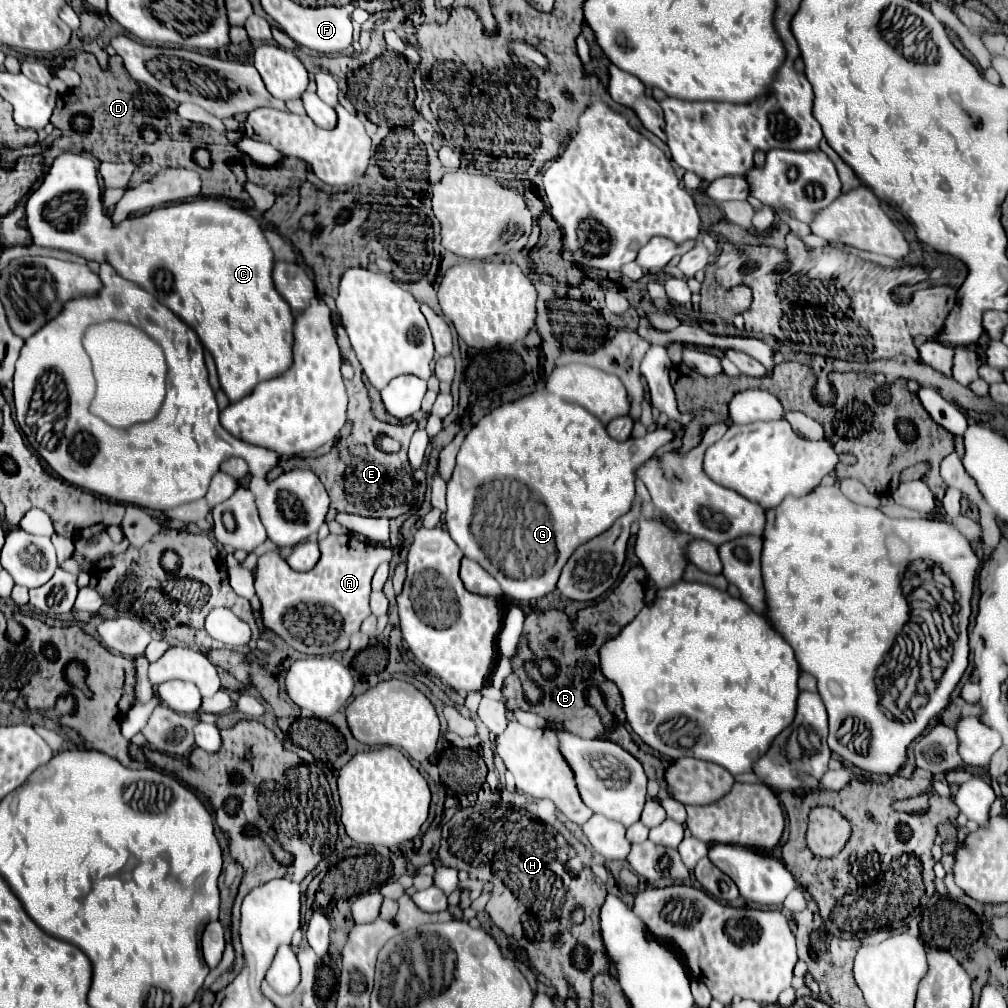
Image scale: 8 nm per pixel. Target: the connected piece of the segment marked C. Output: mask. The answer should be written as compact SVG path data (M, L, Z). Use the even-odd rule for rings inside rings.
M62 153L52 163L40 189L26 203L26 221L36 245L70 251L88 261L112 265L124 279L138 283L162 305L172 309L200 337L214 355L220 385L228 399L240 401L266 379L284 373L292 365L292 321L290 305L272 283L274 255L254 217L216 199L196 199L152 209L146 215L114 223L102 203L96 163L84 155Z

